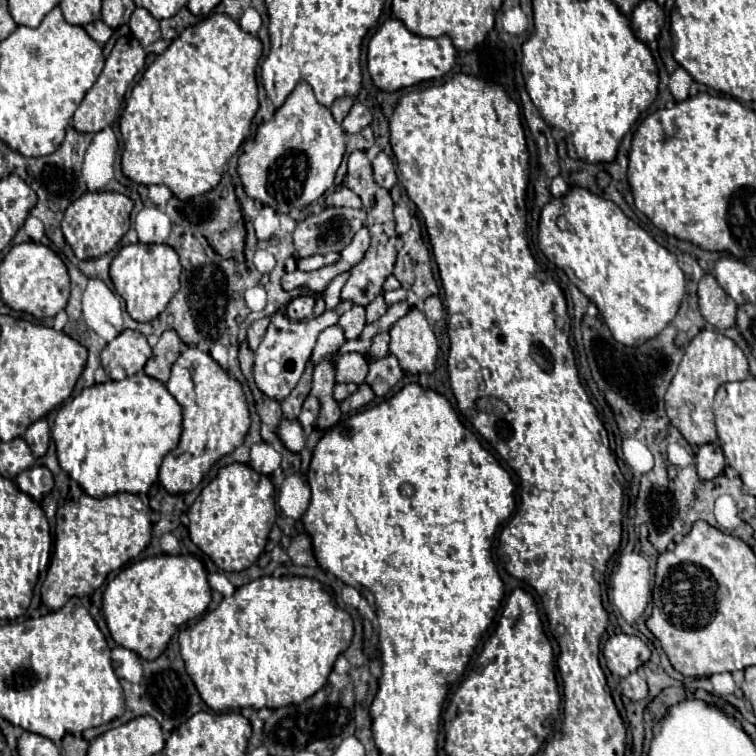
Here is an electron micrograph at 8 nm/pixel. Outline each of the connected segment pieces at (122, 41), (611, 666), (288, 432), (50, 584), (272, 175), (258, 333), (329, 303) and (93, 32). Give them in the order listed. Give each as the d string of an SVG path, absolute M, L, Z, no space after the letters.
M134 36L118 38L118 42L114 44L114 48L112 48L112 52L110 52L110 56L106 60L106 66L104 66L102 74L98 76L96 84L86 92L82 104L74 112L72 126L76 130L80 130L80 132L100 132L100 130L112 126L116 122L116 118L118 118L118 110L122 106L124 94L126 94L130 82L134 80L134 76L142 70L144 60L146 60L146 52L144 52L144 48L140 46L140 42Z
M628 634L612 636L604 646L606 666L614 676L628 676L650 660L650 648L638 638Z
M282 420L278 428L278 436L286 444L286 448L292 452L300 452L304 446L304 434L298 420Z
M114 494L106 498L82 496L78 502L66 502L56 512L56 540L48 574L42 584L42 602L60 610L70 598L84 598L98 590L106 576L120 570L136 558L150 542L152 522L148 508L136 494Z
M300 82L286 102L274 112L270 122L264 122L254 138L254 144L248 152L240 154L238 176L242 180L244 192L264 206L272 206L278 214L288 214L292 208L306 208L316 202L332 184L336 170L344 156L344 134L342 126L334 122L328 108L320 106L314 98L312 88L306 82Z
M260 318L260 320L256 320L250 328L248 328L248 348L254 352L258 346L260 346L260 342L262 342L262 338L264 338L264 334L266 334L266 318Z
M346 270L344 274L338 274L338 276L328 284L328 288L324 290L324 300L326 300L326 308L328 308L328 310L330 310L330 308L336 308L336 306L340 304L340 290L342 290L344 282L348 280L348 274L350 274L350 270Z
M102 20L90 22L88 26L84 26L84 30L86 30L86 34L88 34L92 40L96 40L98 44L106 44L106 42L108 42L108 38L112 36L110 26L106 26Z

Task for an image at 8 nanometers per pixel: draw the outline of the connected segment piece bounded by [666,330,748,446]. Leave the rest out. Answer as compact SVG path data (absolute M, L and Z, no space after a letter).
M702 330L686 348L678 372L672 378L672 384L668 386L666 392L666 414L672 426L680 430L680 434L686 438L690 446L716 442L718 436L712 414L714 394L720 388L720 384L746 380L746 378L748 378L748 360L744 352L724 334L714 330Z

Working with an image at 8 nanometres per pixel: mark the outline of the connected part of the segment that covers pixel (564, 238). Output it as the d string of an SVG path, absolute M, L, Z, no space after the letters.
M570 188L566 196L552 198L544 206L538 226L538 244L544 256L562 268L570 282L598 306L612 336L624 346L640 346L640 342L656 338L656 334L660 334L676 316L686 294L684 272L680 270L676 256L656 244L654 238L634 224L614 202L594 196L584 188Z

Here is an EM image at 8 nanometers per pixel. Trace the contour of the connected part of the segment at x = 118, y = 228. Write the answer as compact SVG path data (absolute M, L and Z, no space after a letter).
M86 192L76 202L72 202L64 212L62 234L66 242L70 244L70 248L74 250L76 258L92 260L92 258L112 252L118 246L120 238L130 228L132 206L134 202L128 196L116 194L116 192Z

